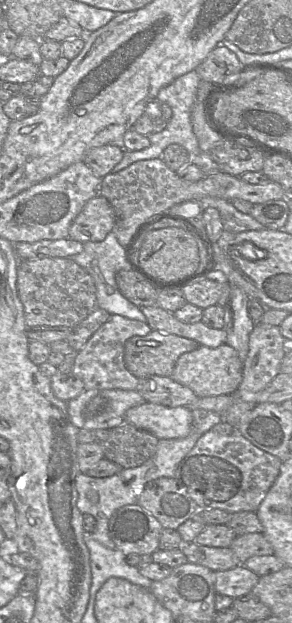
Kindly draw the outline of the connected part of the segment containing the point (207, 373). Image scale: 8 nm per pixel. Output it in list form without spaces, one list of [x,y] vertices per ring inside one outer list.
[[[225,343],[216,348],[200,345],[196,350],[183,353],[171,378],[190,388],[198,398],[205,398],[235,393],[242,381],[242,374],[243,360],[234,348]]]

